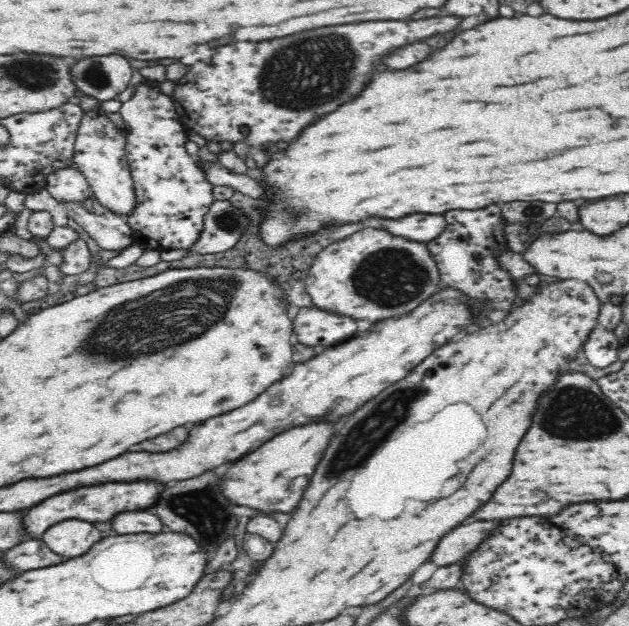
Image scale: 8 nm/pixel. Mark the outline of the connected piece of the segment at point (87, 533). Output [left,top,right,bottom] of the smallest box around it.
[41,520,103,560]

